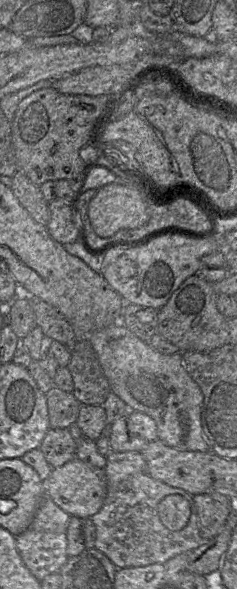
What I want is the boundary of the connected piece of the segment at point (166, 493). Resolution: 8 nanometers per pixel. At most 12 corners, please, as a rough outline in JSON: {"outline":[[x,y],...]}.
{"outline":[[106,456],[95,548],[117,569],[202,544],[193,496]]}

